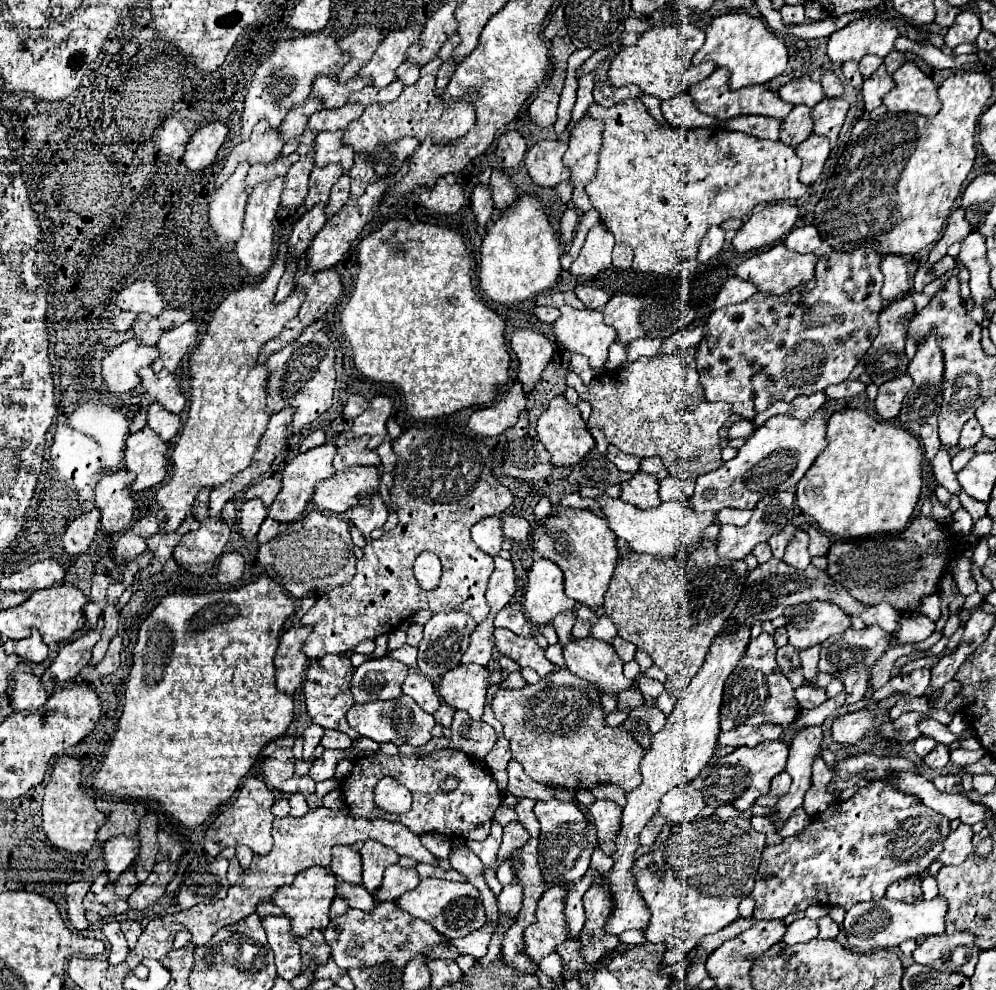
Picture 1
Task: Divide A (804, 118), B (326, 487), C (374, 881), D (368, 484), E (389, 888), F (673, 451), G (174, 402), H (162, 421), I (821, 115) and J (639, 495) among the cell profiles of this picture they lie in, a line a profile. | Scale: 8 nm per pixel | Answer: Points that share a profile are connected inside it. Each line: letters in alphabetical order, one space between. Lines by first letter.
A
B D
C
E
F
G
H
I
J

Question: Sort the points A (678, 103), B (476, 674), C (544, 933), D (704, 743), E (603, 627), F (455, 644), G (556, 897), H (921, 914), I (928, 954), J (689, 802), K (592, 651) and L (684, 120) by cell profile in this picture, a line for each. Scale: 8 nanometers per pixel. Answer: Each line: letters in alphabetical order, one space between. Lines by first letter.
A L
B
C G
D
E
F
H
I
J
K

